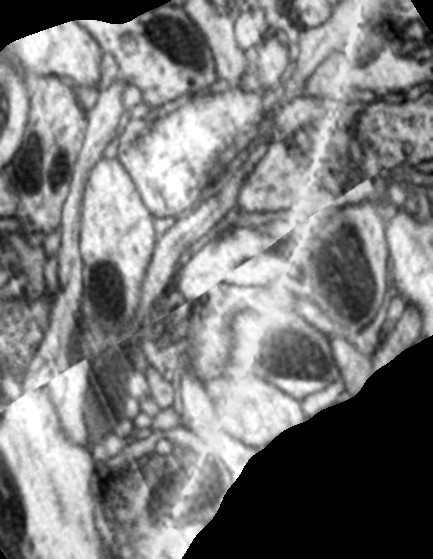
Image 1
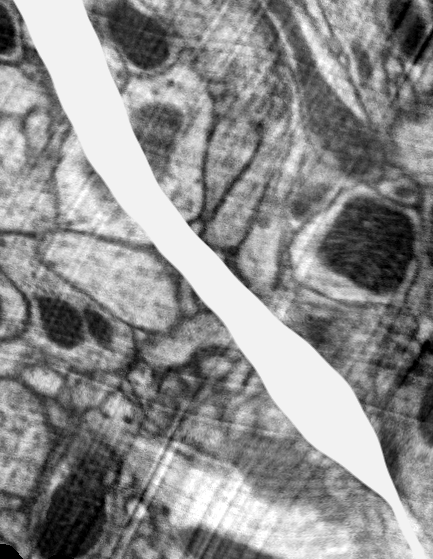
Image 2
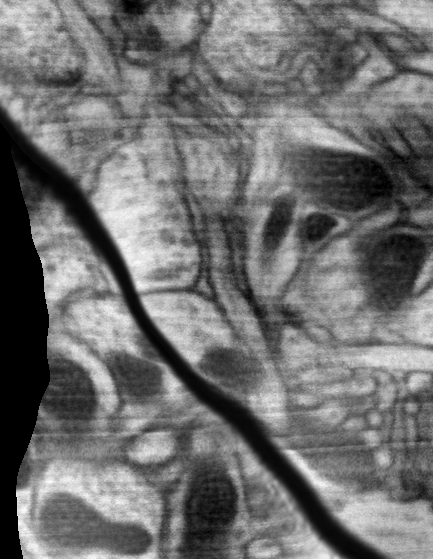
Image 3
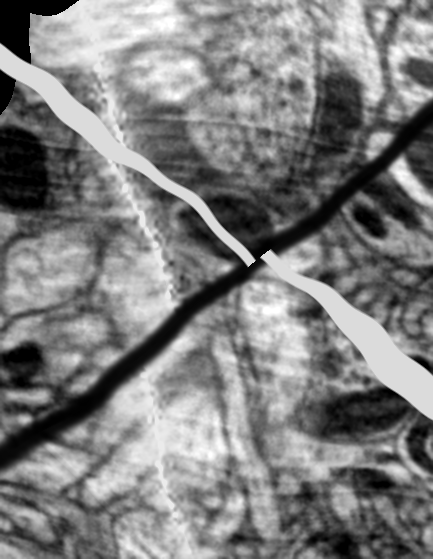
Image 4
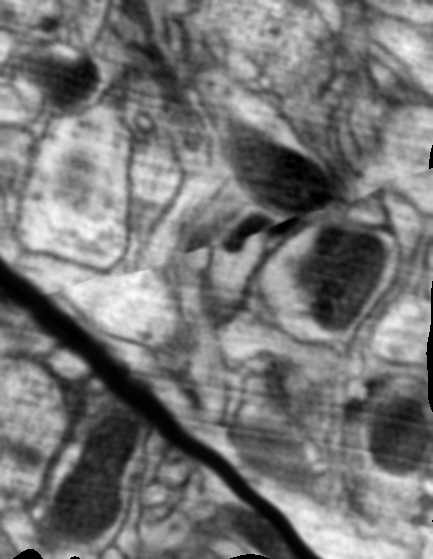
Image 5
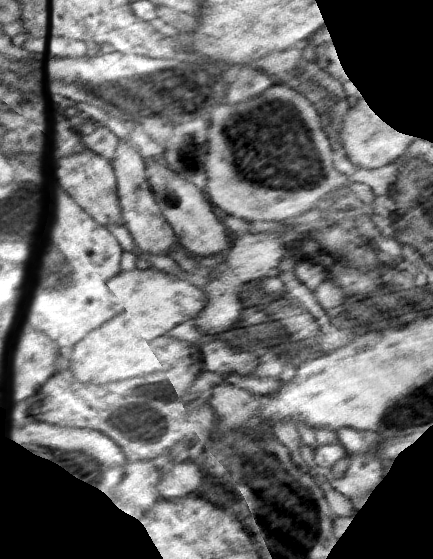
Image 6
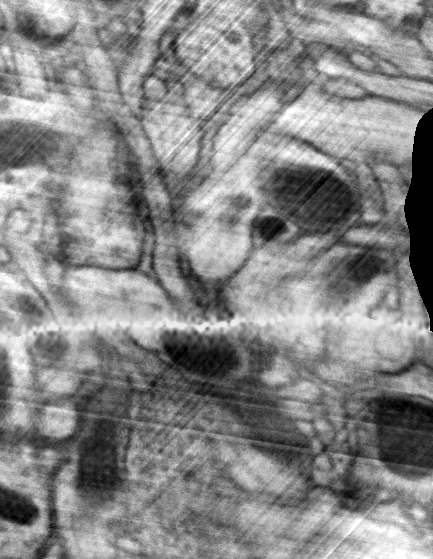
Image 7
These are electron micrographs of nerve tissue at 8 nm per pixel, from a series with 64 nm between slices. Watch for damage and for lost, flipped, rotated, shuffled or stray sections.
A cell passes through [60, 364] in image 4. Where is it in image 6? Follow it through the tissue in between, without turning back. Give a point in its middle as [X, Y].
[271, 164]

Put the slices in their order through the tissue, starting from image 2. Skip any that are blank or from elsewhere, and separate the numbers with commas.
2, 6, 5, 3, 1, 7, 4

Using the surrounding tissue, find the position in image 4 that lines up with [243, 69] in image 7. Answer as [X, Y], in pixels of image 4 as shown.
[124, 525]

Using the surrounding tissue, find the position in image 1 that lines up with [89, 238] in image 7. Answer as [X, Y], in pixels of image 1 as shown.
[154, 162]

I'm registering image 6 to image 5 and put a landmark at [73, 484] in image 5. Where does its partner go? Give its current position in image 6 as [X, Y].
[263, 508]

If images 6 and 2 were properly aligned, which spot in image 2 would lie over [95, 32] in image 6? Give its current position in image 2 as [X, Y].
[346, 39]

